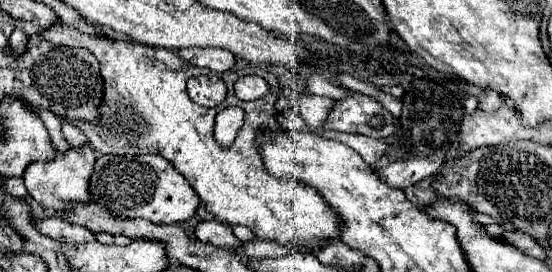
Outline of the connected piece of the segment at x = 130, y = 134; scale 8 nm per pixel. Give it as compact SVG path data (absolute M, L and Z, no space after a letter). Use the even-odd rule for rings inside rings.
M57 24L51 26L49 30L43 30L41 36L53 44L73 44L73 46L83 46L87 48L101 64L101 74L105 80L105 100L101 104L101 120L97 124L75 124L77 128L83 130L83 134L89 138L89 146L97 154L161 154L165 160L173 164L173 168L185 176L185 180L191 184L191 188L199 194L199 198L205 202L207 210L219 218L219 222L225 224L241 224L247 226L259 240L271 240L281 246L287 246L291 250L313 250L313 248L323 248L325 242L331 242L341 236L341 220L339 216L329 208L329 204L317 194L315 188L295 180L295 178L273 178L269 172L265 172L261 164L261 156L257 156L257 146L253 144L255 134L259 130L283 130L279 122L275 120L275 100L279 96L279 82L277 78L261 68L255 66L245 66L241 70L229 70L223 72L221 78L225 84L229 84L229 102L245 110L245 124L241 126L235 142L229 148L223 148L215 142L213 138L213 126L215 126L215 116L219 108L203 108L197 106L189 94L187 94L187 80L191 76L207 74L209 70L203 68L193 68L189 64L183 64L181 70L167 70L167 68L157 68L155 60L157 58L157 48L153 46L141 46L137 42L127 42L127 40L107 40L107 38L97 38L89 34L81 34L77 28L67 26L67 24ZM245 74L257 74L267 80L269 92L251 102L241 102L235 92L233 92L233 82L239 76Z

